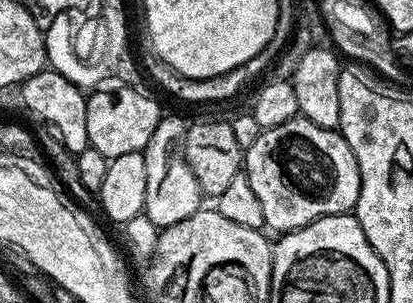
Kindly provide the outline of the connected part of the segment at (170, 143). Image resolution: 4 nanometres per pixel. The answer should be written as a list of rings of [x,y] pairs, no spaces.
[[[165,115],[143,150],[146,162],[146,202],[143,215],[148,216],[157,229],[174,226],[174,222],[182,222],[182,218],[190,218],[190,214],[201,211],[202,208],[198,178],[194,178],[194,170],[190,170],[186,162],[188,129],[189,125],[183,124],[178,117]]]

